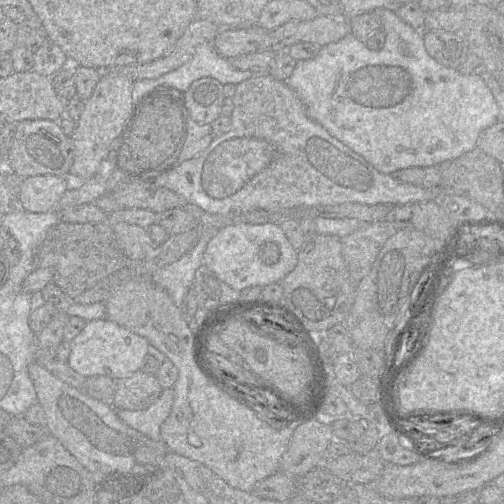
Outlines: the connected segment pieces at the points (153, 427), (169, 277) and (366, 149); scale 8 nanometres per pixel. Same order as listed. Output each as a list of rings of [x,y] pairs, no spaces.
[[[173,388],[164,389],[159,398],[144,410],[116,410],[119,419],[153,441],[161,441],[160,428],[171,413]]]
[[[200,228],[199,240],[192,250],[152,274],[152,282],[166,290],[178,307],[192,288],[196,271],[204,263],[207,245],[217,231]]]
[[[387,9],[373,11],[381,21],[381,29],[385,32],[385,45],[381,50],[368,49],[365,43],[349,34],[341,40],[321,46],[318,54],[309,60],[297,61],[297,64],[288,79],[284,82],[296,93],[300,99],[306,116],[323,126],[333,137],[344,143],[357,154],[365,158],[377,171],[383,174],[392,174],[398,170],[411,167],[430,167],[444,161],[454,160],[477,147],[480,133],[498,121],[499,109],[497,103],[479,75],[466,75],[456,69],[448,68],[434,60],[426,51],[423,33],[415,30],[401,20],[397,13]]]

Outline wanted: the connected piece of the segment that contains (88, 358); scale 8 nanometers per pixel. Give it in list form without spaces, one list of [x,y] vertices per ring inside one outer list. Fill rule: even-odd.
[[[108,318],[87,321],[83,330],[70,342],[68,365],[81,376],[125,378],[141,370],[148,355],[148,340]]]

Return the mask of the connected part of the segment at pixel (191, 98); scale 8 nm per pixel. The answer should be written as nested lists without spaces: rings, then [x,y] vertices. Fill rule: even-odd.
[[[209,77],[194,81],[182,98],[187,115],[199,124],[211,124],[220,117],[226,98],[223,86]]]

